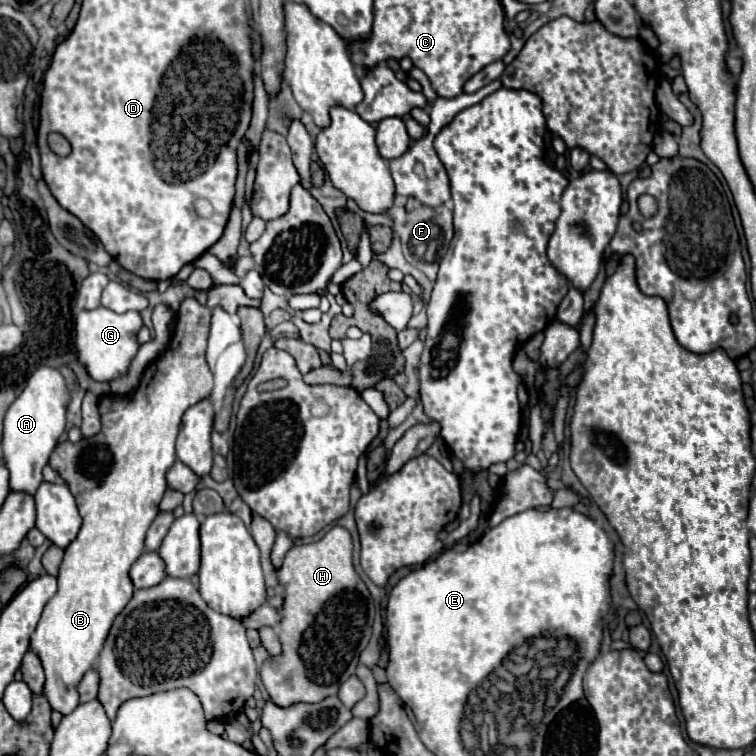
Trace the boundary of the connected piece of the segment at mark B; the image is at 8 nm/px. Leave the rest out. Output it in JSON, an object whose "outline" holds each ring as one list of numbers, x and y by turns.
{"outline":[[193,298,183,300,177,312,177,322,169,348,161,358,157,358,153,364,147,366,141,384,133,392,133,396,101,398,99,402,103,422,101,432,95,438,81,440,77,444,63,442,55,448,55,452,49,458,49,464,59,472,59,476,65,480,71,494,75,496,79,514,83,518,77,538,65,548,65,556,57,574,59,590,45,604,37,630,31,638,31,648,41,658,47,678,43,694,47,696,51,708,59,710,61,714,69,714,77,708,79,698,75,686,83,678,83,674,93,668,105,642,105,634,113,624,113,618,125,608,125,604,133,596,133,584,129,582,129,568,143,554,145,532,159,514,157,504,161,502,167,490,165,472,175,462,175,438,181,424,181,416,189,406,211,396,213,374,205,362,209,320,211,320,209,308,201,306]]}

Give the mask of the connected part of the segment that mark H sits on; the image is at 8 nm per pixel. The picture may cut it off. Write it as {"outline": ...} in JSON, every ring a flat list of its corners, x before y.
{"outline":[[333,526,319,542,293,546,277,570,277,580,285,592,281,620,277,624,281,652,277,656,269,656,261,666,261,680,277,706,291,706,293,702,321,702,323,698,337,694,341,682,355,674,359,654,371,638,371,620,369,590,353,568,351,552,353,544,349,532,341,526]]}

